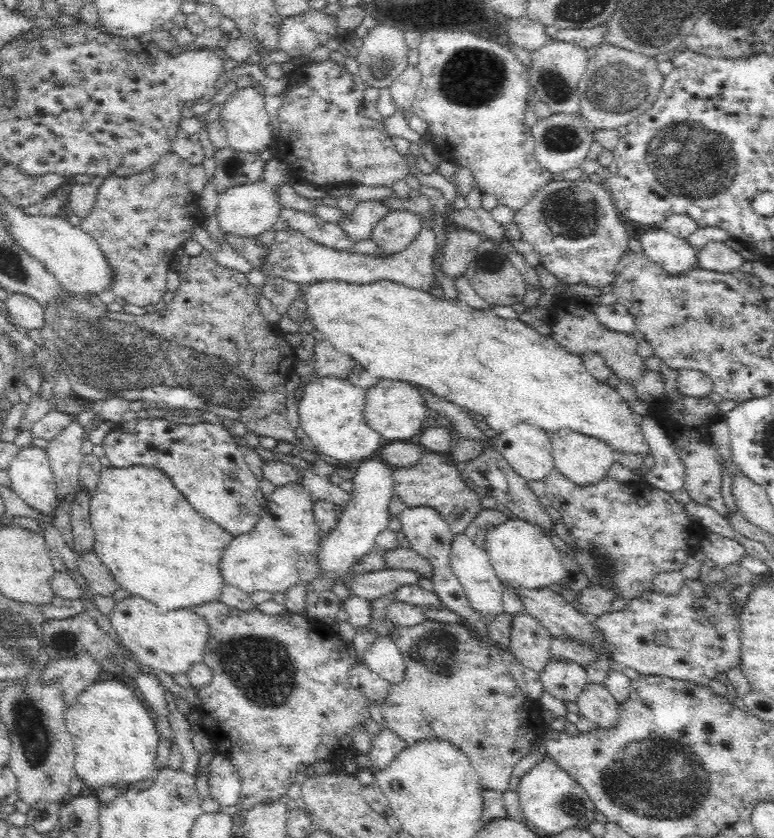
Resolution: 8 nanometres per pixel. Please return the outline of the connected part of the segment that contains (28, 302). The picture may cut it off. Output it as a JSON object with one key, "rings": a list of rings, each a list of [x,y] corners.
{"rings":[[[11,293],[4,303],[12,318],[12,324],[24,333],[29,330],[40,330],[44,326],[44,308],[29,296]]]}

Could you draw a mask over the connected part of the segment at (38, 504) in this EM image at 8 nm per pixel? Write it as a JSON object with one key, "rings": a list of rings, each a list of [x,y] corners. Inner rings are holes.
{"rings":[[[20,448],[7,471],[12,489],[30,508],[50,516],[59,506],[50,460],[43,448]]]}

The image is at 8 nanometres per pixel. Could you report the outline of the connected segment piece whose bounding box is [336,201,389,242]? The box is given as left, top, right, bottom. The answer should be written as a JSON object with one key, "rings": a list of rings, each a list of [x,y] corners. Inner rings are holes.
{"rings":[[[380,201],[359,202],[352,212],[342,211],[342,216],[336,223],[344,230],[350,241],[365,241],[370,238],[370,232],[378,220],[386,216],[386,212],[389,210]]]}

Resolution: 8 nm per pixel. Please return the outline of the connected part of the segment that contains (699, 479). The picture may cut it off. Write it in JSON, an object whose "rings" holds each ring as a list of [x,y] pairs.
{"rings":[[[685,396],[679,399],[658,400],[651,405],[647,416],[651,416],[661,423],[667,435],[672,439],[678,457],[686,466],[684,489],[690,495],[690,499],[700,505],[710,506],[727,520],[729,509],[725,506],[721,494],[722,475],[726,471],[724,460],[716,452],[711,435],[707,430],[712,422],[716,422],[719,417],[724,415],[718,415],[718,409],[708,397]]]}

